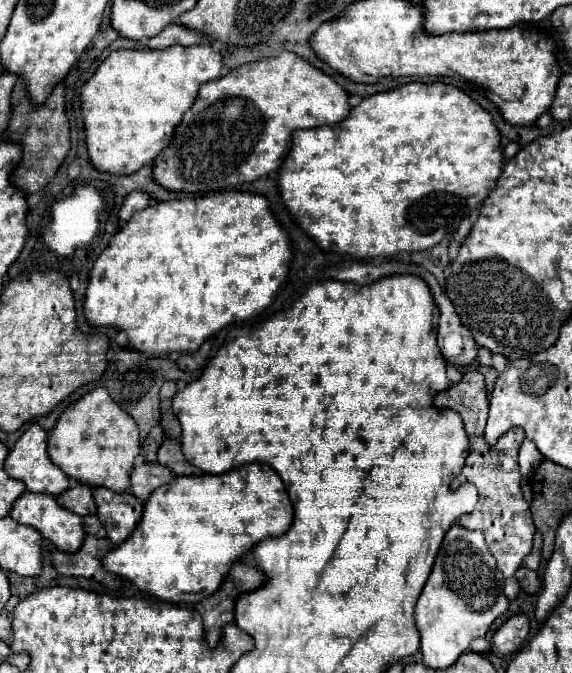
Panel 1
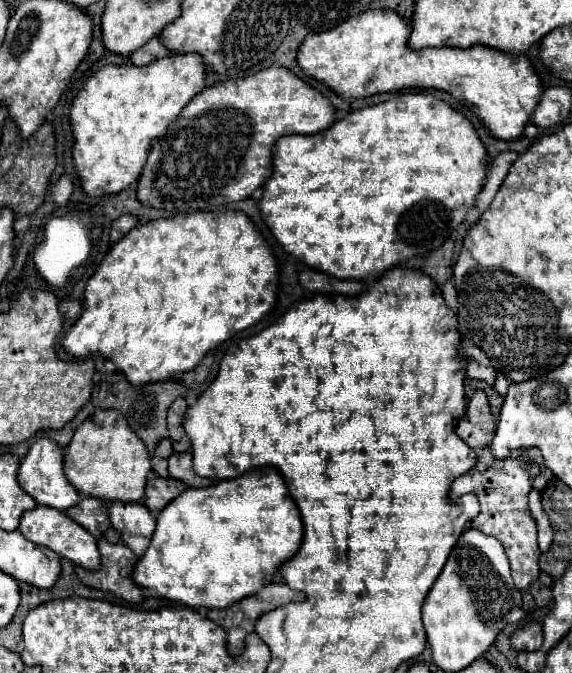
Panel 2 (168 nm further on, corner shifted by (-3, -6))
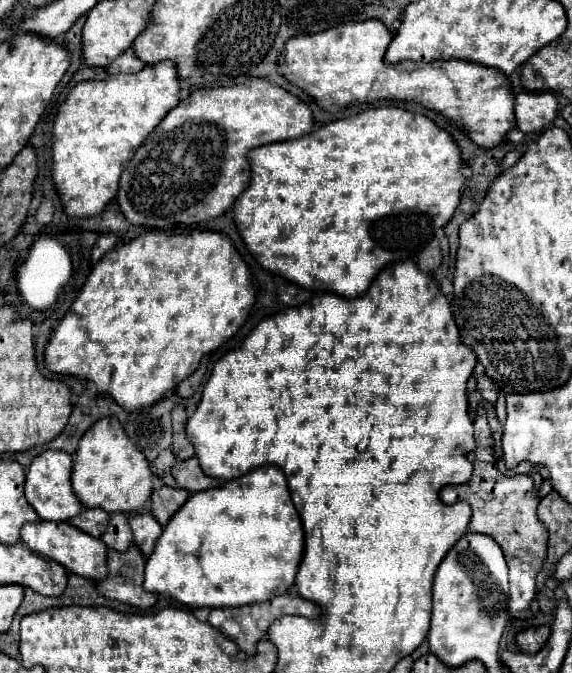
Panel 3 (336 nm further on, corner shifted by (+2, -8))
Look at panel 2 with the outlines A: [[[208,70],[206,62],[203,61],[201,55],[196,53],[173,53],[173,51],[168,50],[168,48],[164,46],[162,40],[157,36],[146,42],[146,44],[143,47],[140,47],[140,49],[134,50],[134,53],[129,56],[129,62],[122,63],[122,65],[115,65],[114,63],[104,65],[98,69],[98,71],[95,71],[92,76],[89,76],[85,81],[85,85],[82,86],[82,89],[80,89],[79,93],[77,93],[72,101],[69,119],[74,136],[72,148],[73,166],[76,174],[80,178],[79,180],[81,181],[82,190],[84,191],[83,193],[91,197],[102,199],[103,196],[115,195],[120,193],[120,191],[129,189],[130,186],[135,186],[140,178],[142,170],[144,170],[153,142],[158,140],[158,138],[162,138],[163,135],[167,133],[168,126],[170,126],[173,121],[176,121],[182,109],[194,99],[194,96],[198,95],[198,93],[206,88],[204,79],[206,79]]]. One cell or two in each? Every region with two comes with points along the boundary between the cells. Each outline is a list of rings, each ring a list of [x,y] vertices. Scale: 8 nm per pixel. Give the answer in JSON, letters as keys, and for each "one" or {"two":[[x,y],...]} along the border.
{"A":{"two":[[173,53],[141,65],[129,62]]}}

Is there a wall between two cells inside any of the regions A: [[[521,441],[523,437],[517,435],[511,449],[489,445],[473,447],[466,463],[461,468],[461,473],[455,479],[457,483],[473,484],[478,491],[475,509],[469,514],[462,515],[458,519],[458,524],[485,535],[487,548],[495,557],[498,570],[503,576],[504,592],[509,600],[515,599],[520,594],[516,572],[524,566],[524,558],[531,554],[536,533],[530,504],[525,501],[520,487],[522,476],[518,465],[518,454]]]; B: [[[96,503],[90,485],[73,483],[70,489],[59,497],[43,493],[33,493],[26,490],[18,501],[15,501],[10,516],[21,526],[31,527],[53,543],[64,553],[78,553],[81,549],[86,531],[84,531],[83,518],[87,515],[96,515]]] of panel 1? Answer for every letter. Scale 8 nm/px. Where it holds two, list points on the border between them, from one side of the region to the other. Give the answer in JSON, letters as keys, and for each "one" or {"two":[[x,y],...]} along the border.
{"A":"one","B":{"two":[[56,497],[57,502],[61,506],[72,510],[82,518]]}}

